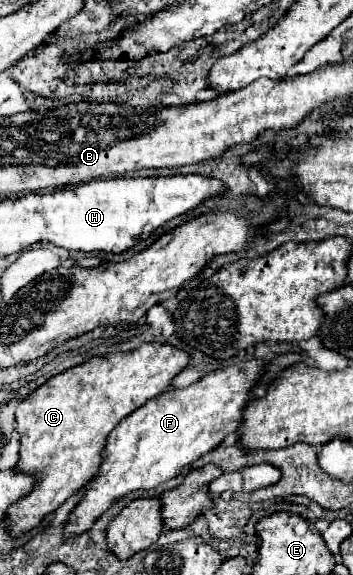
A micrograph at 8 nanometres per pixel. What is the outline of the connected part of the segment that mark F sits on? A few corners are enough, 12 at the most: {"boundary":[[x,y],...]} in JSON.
{"boundary":[[262,360],[172,388],[110,432],[68,516],[88,532],[242,424]]}

